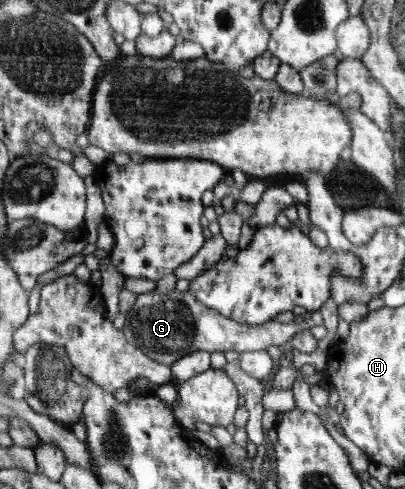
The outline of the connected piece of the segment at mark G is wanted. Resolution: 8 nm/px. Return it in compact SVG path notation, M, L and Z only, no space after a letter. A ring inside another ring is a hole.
M173 290L165 295L146 292L138 294L132 309L126 314L122 336L127 343L140 349L147 357L158 364L172 366L182 357L193 352L246 351L268 350L272 346L289 345L296 333L309 331L311 321L296 323L275 323L273 320L264 325L244 325L233 321L211 309L187 291Z

